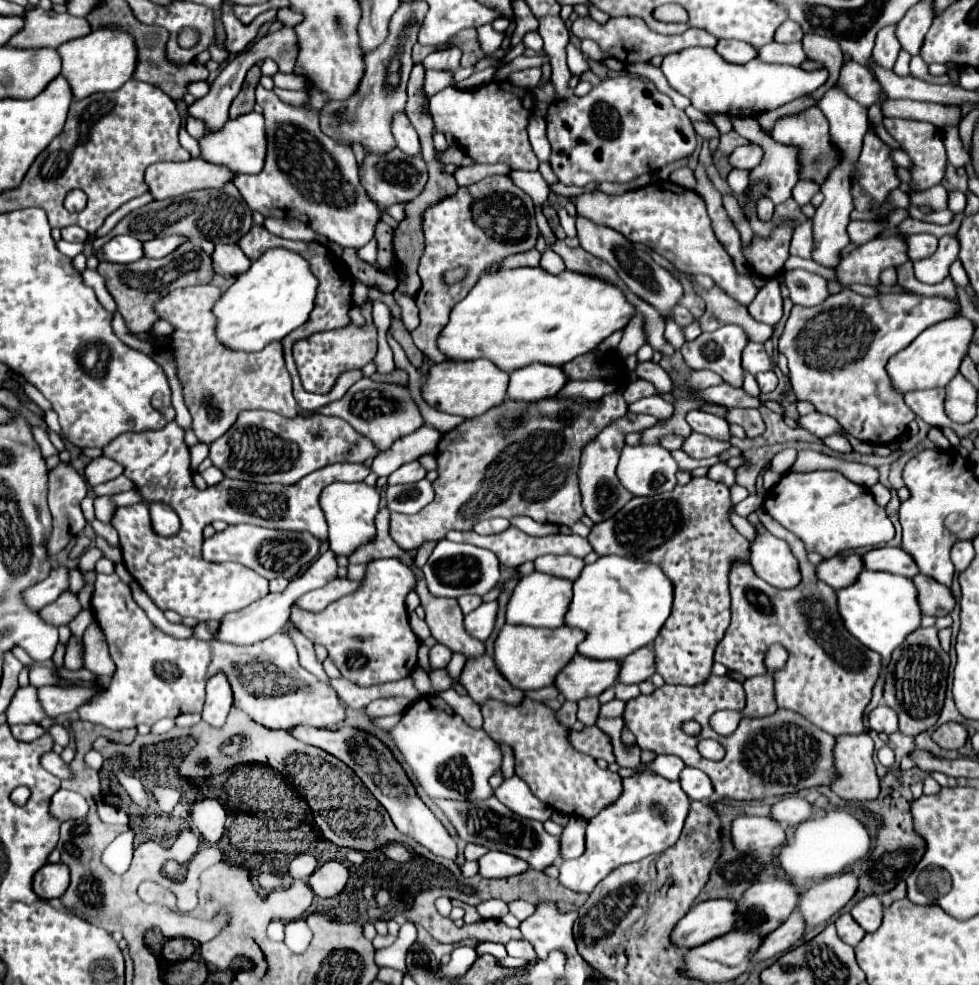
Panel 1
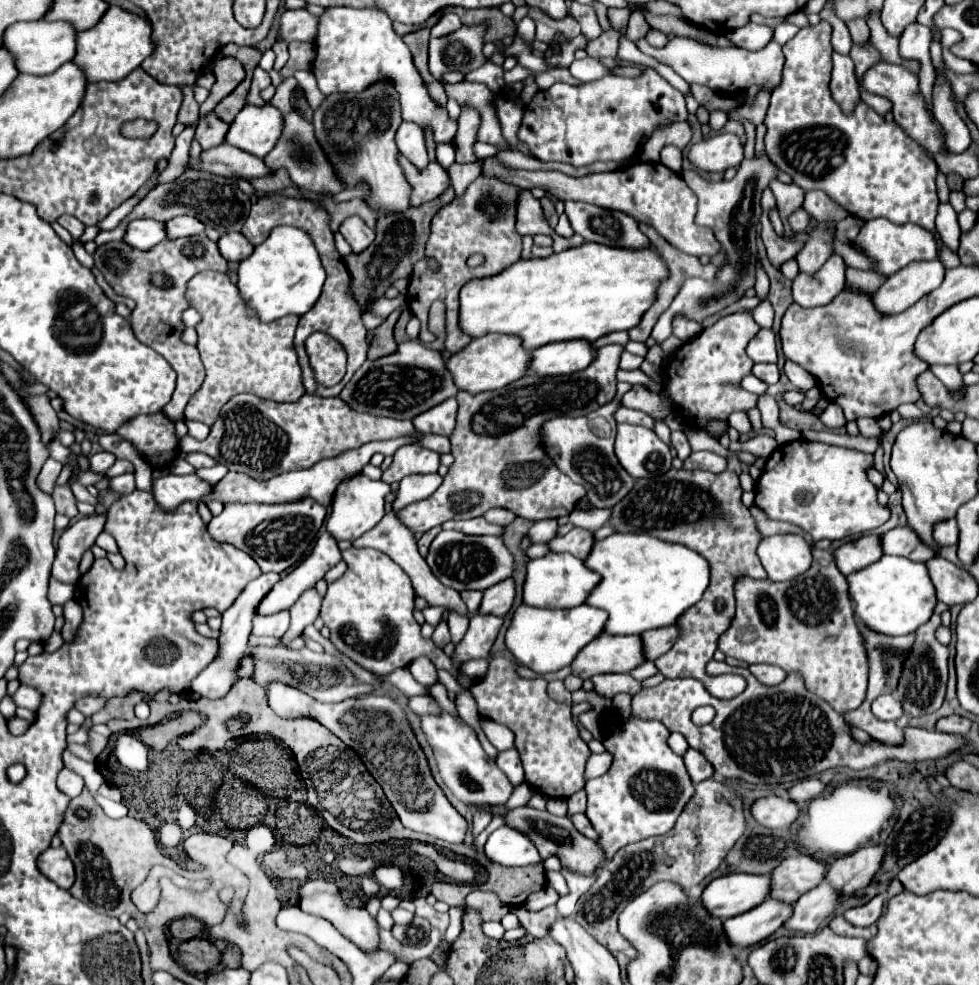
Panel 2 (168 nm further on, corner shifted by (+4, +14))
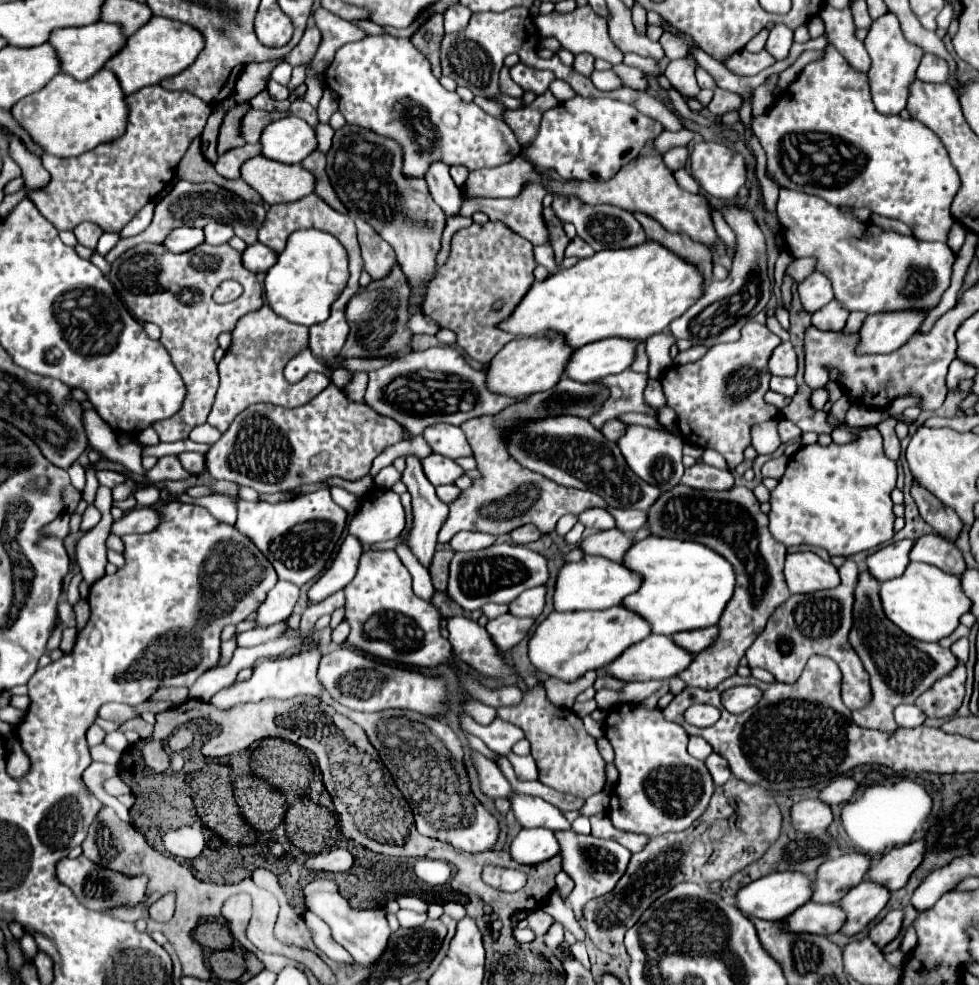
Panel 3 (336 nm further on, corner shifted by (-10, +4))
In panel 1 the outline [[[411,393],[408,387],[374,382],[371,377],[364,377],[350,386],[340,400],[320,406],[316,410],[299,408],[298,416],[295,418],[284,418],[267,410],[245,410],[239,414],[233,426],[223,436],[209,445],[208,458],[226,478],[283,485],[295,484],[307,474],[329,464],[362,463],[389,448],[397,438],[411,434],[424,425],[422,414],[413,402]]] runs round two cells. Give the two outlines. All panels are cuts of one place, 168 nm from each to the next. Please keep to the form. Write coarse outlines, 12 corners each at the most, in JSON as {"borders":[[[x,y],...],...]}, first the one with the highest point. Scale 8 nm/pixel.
{"borders":[[[364,377],[302,417],[341,418],[383,451],[424,425],[408,387]],[[241,412],[226,478],[291,485],[380,450],[341,418]]]}

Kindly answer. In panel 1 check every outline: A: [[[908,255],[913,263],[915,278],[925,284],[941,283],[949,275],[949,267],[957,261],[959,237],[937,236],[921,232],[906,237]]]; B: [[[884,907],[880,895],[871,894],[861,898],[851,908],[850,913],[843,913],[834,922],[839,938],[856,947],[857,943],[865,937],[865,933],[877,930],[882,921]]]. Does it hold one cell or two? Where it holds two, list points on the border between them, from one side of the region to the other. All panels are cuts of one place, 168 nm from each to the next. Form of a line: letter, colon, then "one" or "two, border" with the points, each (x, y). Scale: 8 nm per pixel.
A: two, border (938, 239), (933, 253), (913, 263)
B: two, border (850, 912), (853, 919), (866, 932)

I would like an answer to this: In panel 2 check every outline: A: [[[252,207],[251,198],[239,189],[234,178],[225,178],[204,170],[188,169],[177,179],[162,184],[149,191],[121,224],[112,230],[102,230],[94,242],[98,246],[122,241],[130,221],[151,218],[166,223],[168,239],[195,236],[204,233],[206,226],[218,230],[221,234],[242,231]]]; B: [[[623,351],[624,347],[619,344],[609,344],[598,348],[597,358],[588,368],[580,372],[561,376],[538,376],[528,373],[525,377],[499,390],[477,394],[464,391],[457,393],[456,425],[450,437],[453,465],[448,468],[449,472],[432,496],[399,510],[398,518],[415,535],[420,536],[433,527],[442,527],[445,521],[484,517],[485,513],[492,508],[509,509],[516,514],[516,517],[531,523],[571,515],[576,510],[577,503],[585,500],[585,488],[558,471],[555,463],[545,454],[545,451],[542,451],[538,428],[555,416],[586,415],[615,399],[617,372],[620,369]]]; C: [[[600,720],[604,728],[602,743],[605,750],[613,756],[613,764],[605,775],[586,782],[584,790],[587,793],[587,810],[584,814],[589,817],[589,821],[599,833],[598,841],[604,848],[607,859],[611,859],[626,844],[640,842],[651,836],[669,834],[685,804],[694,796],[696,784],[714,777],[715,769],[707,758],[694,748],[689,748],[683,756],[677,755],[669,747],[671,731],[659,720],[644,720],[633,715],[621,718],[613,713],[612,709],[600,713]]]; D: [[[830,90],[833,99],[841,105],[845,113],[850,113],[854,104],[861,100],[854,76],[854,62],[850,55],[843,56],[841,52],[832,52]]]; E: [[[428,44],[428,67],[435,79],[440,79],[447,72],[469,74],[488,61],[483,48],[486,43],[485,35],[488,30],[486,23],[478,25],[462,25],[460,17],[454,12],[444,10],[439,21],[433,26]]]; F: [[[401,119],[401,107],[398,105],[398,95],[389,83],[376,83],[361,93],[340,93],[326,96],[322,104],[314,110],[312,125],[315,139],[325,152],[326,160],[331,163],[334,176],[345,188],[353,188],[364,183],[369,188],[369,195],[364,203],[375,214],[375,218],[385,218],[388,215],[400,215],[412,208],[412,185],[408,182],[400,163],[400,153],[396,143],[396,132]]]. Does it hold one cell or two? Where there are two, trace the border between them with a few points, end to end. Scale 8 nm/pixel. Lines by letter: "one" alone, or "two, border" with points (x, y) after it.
A: two, border (166, 223), (176, 215), (187, 214), (193, 215), (205, 226)
B: one
C: two, border (683, 756), (683, 762), (689, 777), (695, 784)
D: one
E: two, border (461, 24), (458, 28), (445, 35), (430, 37)
F: one

